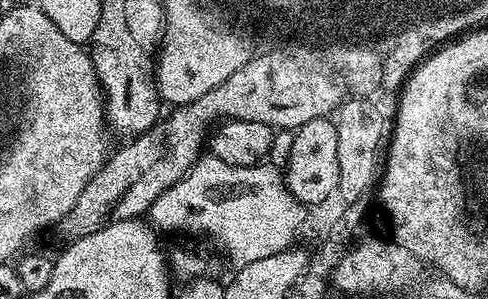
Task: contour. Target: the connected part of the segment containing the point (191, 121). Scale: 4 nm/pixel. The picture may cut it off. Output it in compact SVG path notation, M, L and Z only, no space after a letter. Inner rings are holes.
M260 52L233 71L225 83L213 87L213 91L193 103L174 106L171 114L156 121L152 129L130 138L116 153L114 150L103 169L85 183L81 199L73 203L73 211L59 222L57 232L72 242L78 237L93 235L93 231L101 231L112 221L142 218L162 193L169 191L173 183L195 166L205 149L205 134L220 119L265 123L272 131L294 131L311 119L331 117L344 100L339 96L339 89L335 89L335 81L327 81L327 77L307 77L307 73L303 73L299 65L291 65L287 57L266 57Z

